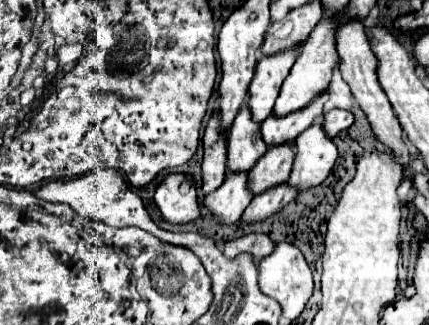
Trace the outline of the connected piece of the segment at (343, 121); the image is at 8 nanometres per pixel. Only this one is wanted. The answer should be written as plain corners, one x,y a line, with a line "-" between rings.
333,108
333,110
325,112
325,116
323,116
323,128
329,136
335,136
341,130
347,130
351,124
353,124
353,114
349,110

